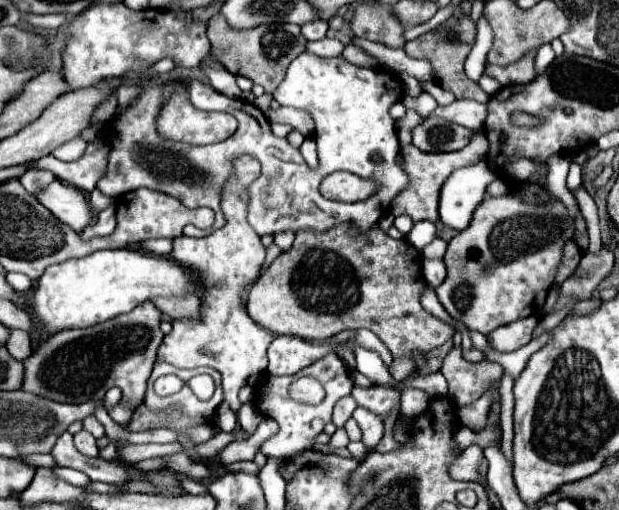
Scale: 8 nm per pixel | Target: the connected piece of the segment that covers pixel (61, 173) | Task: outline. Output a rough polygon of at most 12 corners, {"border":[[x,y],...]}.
{"border":[[96,138],[82,158],[52,154],[26,164],[92,192],[106,172],[110,146]]}

